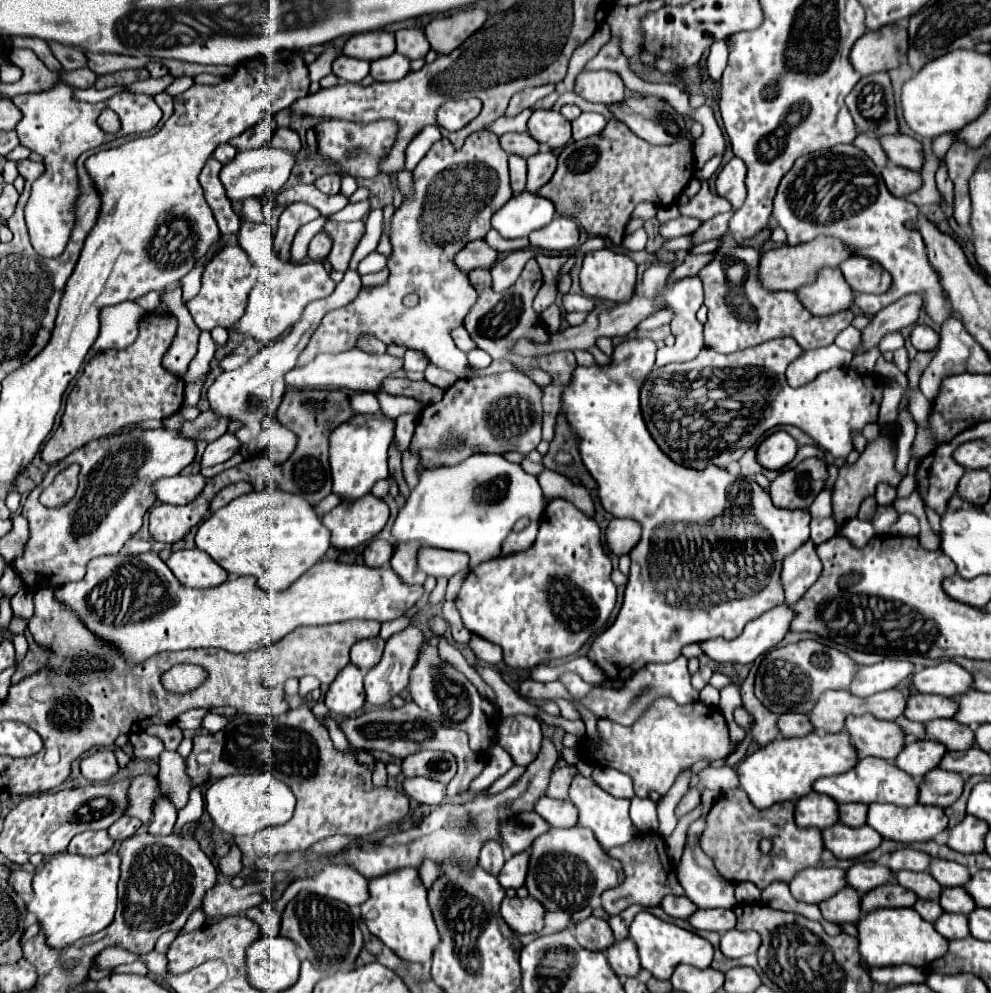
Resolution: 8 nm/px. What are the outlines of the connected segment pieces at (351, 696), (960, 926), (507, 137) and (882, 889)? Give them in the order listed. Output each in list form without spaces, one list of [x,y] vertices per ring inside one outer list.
[[[349,663],[331,683],[325,695],[325,705],[331,713],[349,717],[363,707],[363,701],[365,701],[363,675],[355,665]]]
[[[943,913],[935,923],[935,929],[945,937],[945,939],[953,939],[953,937],[967,937],[969,935],[969,927],[965,921],[965,915],[957,915],[957,913]]]
[[[505,133],[505,135],[501,135],[501,147],[507,153],[527,159],[533,153],[537,153],[541,145],[529,133]]]
[[[879,885],[861,897],[863,915],[879,907],[911,907],[917,895],[901,885]]]

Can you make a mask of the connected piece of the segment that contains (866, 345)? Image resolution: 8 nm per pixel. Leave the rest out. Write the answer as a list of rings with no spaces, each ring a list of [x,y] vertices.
[[[909,295],[903,297],[901,301],[895,301],[893,305],[887,305],[861,331],[861,349],[869,351],[875,345],[879,345],[879,341],[885,335],[913,325],[919,317],[919,311],[921,311],[921,297],[917,295]]]

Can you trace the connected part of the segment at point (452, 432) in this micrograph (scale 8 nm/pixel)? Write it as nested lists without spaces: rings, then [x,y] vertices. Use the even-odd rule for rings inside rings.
[[[505,371],[473,381],[457,381],[445,389],[439,403],[431,403],[421,411],[411,449],[421,455],[425,469],[457,463],[473,453],[519,451],[527,455],[541,441],[541,413],[541,391],[523,373]]]

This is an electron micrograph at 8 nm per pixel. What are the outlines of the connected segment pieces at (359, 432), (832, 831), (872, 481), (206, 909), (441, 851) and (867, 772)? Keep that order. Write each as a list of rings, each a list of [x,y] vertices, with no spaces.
[[[383,413],[377,415],[357,415],[353,421],[339,425],[329,437],[329,461],[333,475],[333,493],[345,499],[357,499],[367,495],[371,487],[389,477],[387,471],[387,449],[393,439],[393,421]]]
[[[835,823],[821,833],[825,849],[829,849],[837,859],[857,859],[879,847],[883,841],[883,837],[869,829],[869,825],[853,829],[843,823]]]
[[[879,435],[875,441],[867,443],[865,451],[861,453],[861,457],[853,465],[845,463],[839,469],[839,475],[837,475],[837,481],[835,481],[835,487],[833,487],[833,517],[835,517],[837,525],[843,525],[849,517],[857,515],[861,501],[867,495],[875,493],[877,483],[883,481],[883,483],[889,483],[889,485],[897,487],[897,483],[903,479],[903,475],[895,469],[895,451],[893,451],[893,447],[895,447],[895,437]]]
[[[271,879],[263,883],[251,883],[251,885],[245,883],[241,889],[231,887],[231,883],[215,885],[203,897],[201,903],[203,913],[207,919],[217,919],[219,915],[223,917],[239,915],[241,911],[247,911],[249,907],[259,903],[263,895],[271,897],[271,885],[273,885]]]
[[[543,737],[541,751],[539,751],[537,759],[533,763],[529,763],[523,777],[519,781],[515,781],[511,787],[507,787],[505,791],[501,791],[493,797],[487,797],[485,793],[481,793],[473,801],[467,801],[467,803],[439,805],[429,815],[425,815],[423,821],[417,827],[413,827],[409,831],[403,831],[403,833],[387,835],[377,843],[375,841],[365,841],[361,847],[345,851],[339,861],[349,861],[349,865],[359,869],[359,873],[365,879],[377,877],[377,873],[387,873],[389,869],[419,867],[423,857],[429,857],[435,863],[441,863],[445,857],[457,855],[459,863],[463,863],[465,869],[471,869],[477,863],[479,849],[481,849],[483,841],[485,839],[499,841],[497,823],[501,819],[511,817],[513,813],[519,813],[519,811],[531,811],[533,809],[537,797],[541,797],[547,789],[549,775],[551,775],[551,769],[555,765],[557,757],[559,755],[557,755],[557,749],[555,749],[553,741],[549,737]]]
[[[863,757],[857,761],[853,769],[833,777],[821,777],[813,783],[817,793],[825,793],[833,797],[837,803],[893,803],[901,807],[909,807],[917,803],[917,783],[911,775],[897,769],[893,763],[877,757]]]

